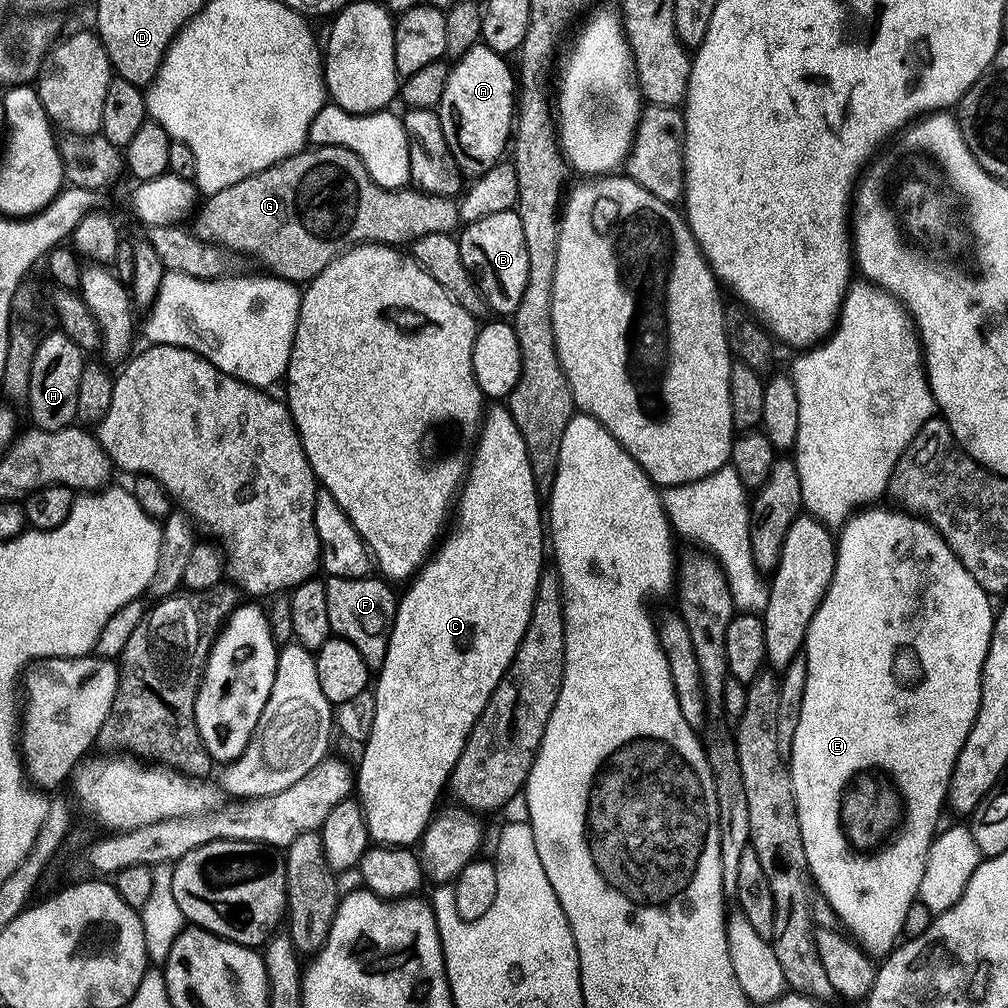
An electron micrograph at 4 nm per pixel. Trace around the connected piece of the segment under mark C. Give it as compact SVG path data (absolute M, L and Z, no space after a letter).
M492 406L485 411L482 423L478 429L478 439L470 456L468 475L454 504L454 523L447 529L446 535L439 541L438 547L425 560L420 571L411 577L404 596L399 597L396 606L396 617L390 634L390 646L386 650L384 664L378 670L374 680L374 695L376 697L376 713L374 714L373 730L367 741L362 744L364 753L360 756L360 769L354 772L354 792L360 801L360 809L364 812L364 821L368 827L368 838L376 846L412 846L423 837L428 828L428 822L437 811L436 799L440 791L445 791L454 766L466 746L466 738L478 722L486 702L490 702L490 694L498 686L502 674L510 666L522 638L526 634L526 626L532 617L532 607L536 597L536 587L540 585L540 574L545 571L544 552L546 556L546 528L542 523L542 496L536 486L534 470L530 470L530 454L511 412L504 406Z

